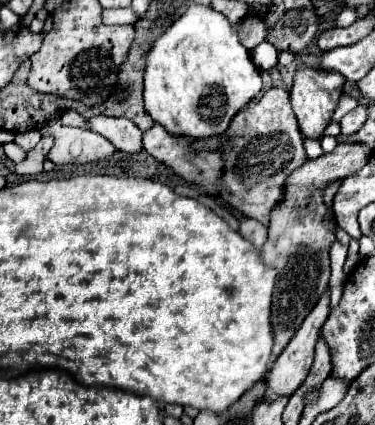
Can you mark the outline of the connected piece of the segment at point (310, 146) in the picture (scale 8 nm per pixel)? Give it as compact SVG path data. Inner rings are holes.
M304 137L304 149L308 153L308 157L320 157L324 151L320 147L320 141L318 139L312 139L312 137Z

